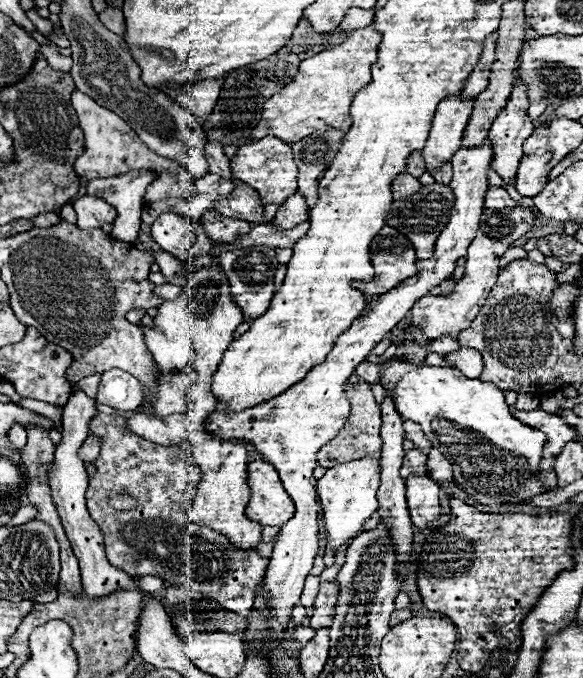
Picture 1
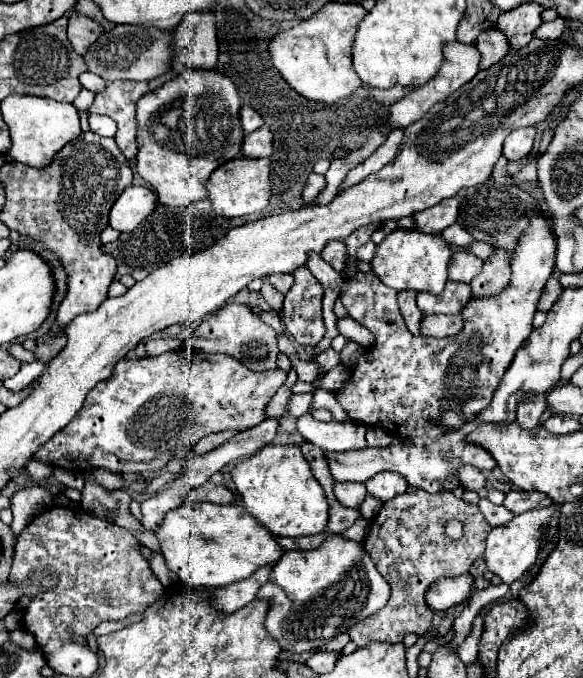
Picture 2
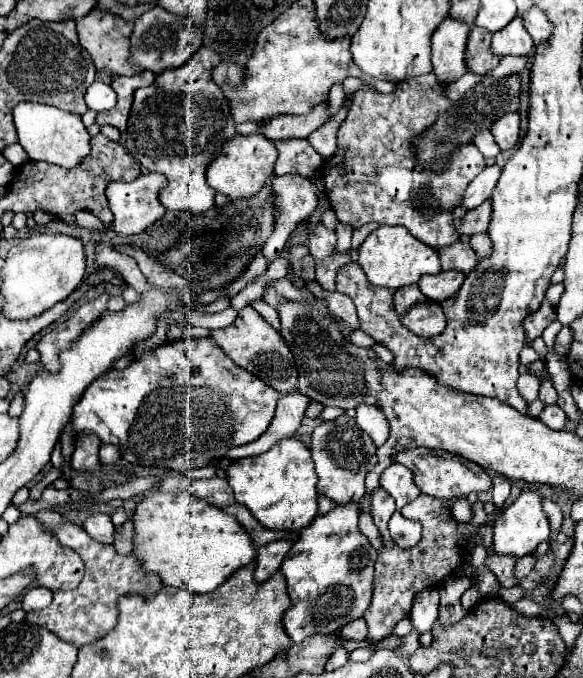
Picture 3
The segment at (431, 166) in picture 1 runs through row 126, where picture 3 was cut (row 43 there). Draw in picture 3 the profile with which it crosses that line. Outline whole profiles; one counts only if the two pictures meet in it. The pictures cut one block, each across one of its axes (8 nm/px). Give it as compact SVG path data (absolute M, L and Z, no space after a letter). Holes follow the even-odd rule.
M446 16L442 26L436 28L432 36L432 66L442 84L450 84L466 74L464 50L468 34L470 26L450 16Z

